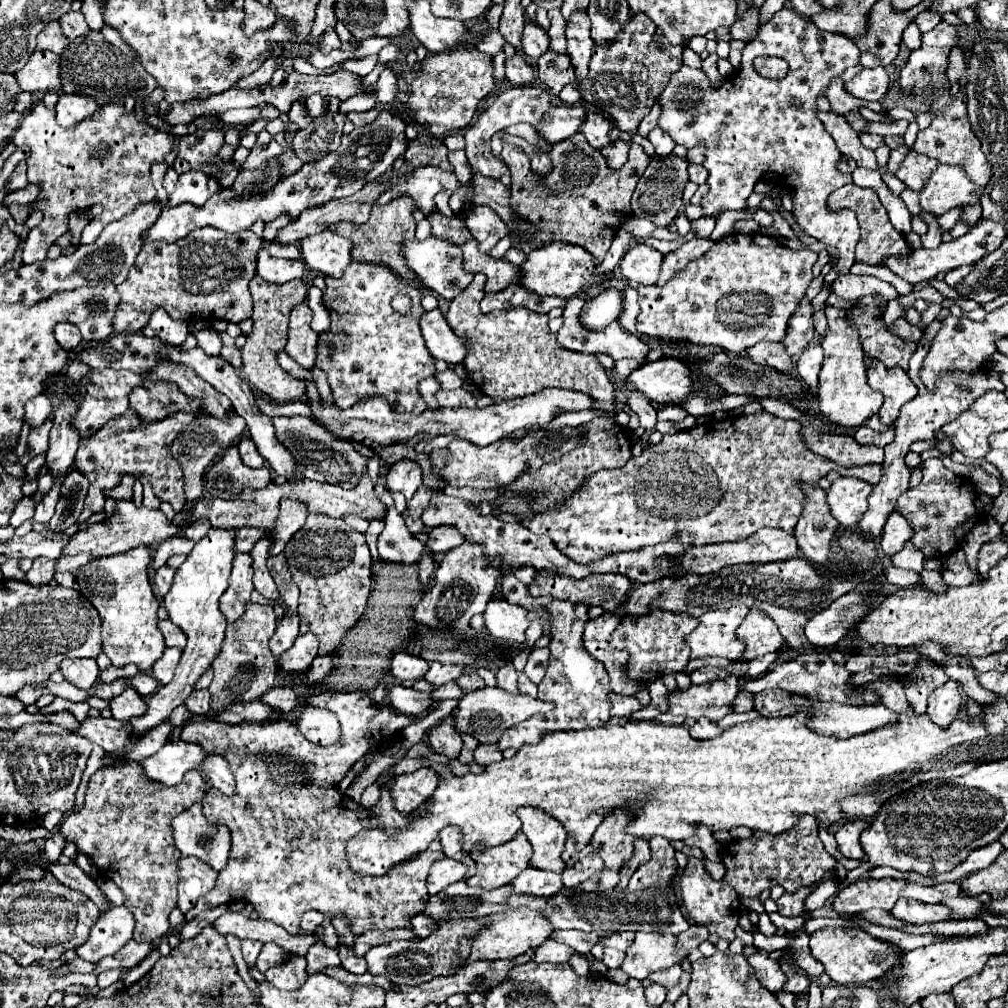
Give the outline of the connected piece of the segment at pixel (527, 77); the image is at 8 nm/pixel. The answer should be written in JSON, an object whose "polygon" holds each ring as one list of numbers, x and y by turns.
{"polygon":[[513,55,513,59,509,59,505,63,507,67,507,79,511,85,527,85,533,83,535,75,537,75,537,67,533,67,531,63,525,61,523,55]]}

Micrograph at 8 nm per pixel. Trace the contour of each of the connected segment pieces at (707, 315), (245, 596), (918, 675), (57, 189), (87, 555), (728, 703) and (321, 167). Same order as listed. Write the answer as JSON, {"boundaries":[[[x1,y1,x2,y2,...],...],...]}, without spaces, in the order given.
{"boundaries":[[[731,233,731,235,725,235,723,239,715,241,711,251,705,253,701,259,697,261,691,261,685,271,681,271,679,275,675,275,671,281,667,281,663,287,657,287,657,285,639,285,639,315,637,315,637,331,647,335,647,337,653,337,653,339,687,339,689,343,697,343,697,345,717,345,717,347,723,347,727,351,733,351,733,353,743,353,745,347,753,347,753,343,759,343,759,341,781,341,785,339,785,331,787,331,787,321,789,317,795,313,797,309,797,303,801,303,801,299,805,297,805,291,809,287,809,283,813,281,813,265,817,261,817,255,815,251,811,249,791,249,767,235,761,235,761,233]],[[239,553,233,559,233,573,229,579,229,587,221,597,221,613,225,615,227,623,235,623,245,613,245,605,249,603,253,591,253,567,251,567,251,555]],[[921,659,921,663,915,665,913,673,907,675,907,681,903,681,907,701,913,709,919,709,923,713,928,706,929,693,947,679,943,667,935,665,933,661]],[[37,103,29,113,25,113,21,125,17,127,17,131,11,139,15,143,15,147,25,147,31,151,27,157,27,165,29,165,27,179,29,179,29,183,41,185,41,193,37,197,37,201,39,201,37,209,43,211,43,221,29,233,29,237,23,245,23,261,35,263,35,261,47,259,49,245,67,231,67,217,73,211,87,211,97,203,101,203,105,207,103,215,99,219,91,221,81,235,81,243,93,243,99,237,99,233,105,229,105,225,109,225,111,221,125,217,141,203,157,201,157,193,155,193,155,187,153,187,150,177,150,168,153,163,164,161,164,157,171,152,172,139,171,133,155,129,145,121,139,121,135,115,129,115,125,111,125,107,119,103,101,107,97,111,97,115,93,115,93,117,85,119,83,123,69,127,69,129,63,129,57,125,53,109,47,109,43,103]],[[117,501,117,511,113,513,109,523,95,523,85,531,79,531,69,545,63,551,63,557,57,563,57,571,75,571,89,563,91,559,103,557,103,555,115,555,125,553,137,545,157,545,163,539,169,539,179,533,179,527,175,527,161,509,147,509,147,507,135,507,131,501]],[[729,677,715,683,691,685,689,691,677,689,669,697,669,713,691,719,707,717,713,723,719,723,725,715,735,713,733,701,739,693,737,685,739,681,735,677]],[[383,111,377,123,379,123,379,133,373,131,373,135,345,135,337,151,325,155,321,161,305,163,297,173,285,177,269,191,253,189,253,191,243,191,241,195,233,195,229,199,221,199,219,193,213,193,203,207,193,207,193,203,163,207,155,225,149,227,141,237,143,243,155,243,155,241,175,243,201,227,215,227,225,233,237,233,249,229,255,219,263,219,265,223,269,223,279,213,289,213,293,217,299,217,301,211,307,207,323,205,331,199,343,199,353,195,365,183,389,171,393,161,407,151,409,141,405,137,405,125,407,125,405,119,401,119,391,111]]]}

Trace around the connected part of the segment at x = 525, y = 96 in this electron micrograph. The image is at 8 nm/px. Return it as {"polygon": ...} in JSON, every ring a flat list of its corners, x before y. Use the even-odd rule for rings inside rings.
{"polygon":[[511,87,507,91,503,91,497,101,479,115,479,119,465,131,465,141,467,141,467,147,465,147,465,153,467,153,467,159,473,167,475,173,479,175,485,175,489,179,499,179,501,175,509,173,507,169,507,163,503,163,501,159,497,159,493,153,491,153,491,135,497,133,499,129,505,129,509,125,515,125,515,123,529,123,533,127,541,125,545,119,545,111,549,111,551,105,551,95,541,89,541,87]]}

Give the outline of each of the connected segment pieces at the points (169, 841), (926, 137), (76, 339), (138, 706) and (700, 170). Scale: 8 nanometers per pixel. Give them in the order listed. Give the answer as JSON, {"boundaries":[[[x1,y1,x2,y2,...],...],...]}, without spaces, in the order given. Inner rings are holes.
{"boundaries":[[[117,763,115,767,105,765,97,773,91,775,85,791,85,803,79,811,71,811,61,827,59,833,65,837,65,841,75,843,75,847,83,853,87,853,99,871,113,879,125,893,125,905,135,915,135,941,155,941,163,937,169,931,169,913,177,907,177,885,179,885,179,859,181,853,175,849,173,837,171,837,171,819,185,811,185,807,191,807,195,801,205,799,205,777,199,771,185,773,185,779,175,785,167,787,157,781,145,779,139,763]],[[955,99,953,103,949,103,947,111,943,111,931,123,931,127,927,127,925,131,919,131,913,149,919,151,919,153,925,153,925,155,929,155,929,157,933,157,933,159,937,159,945,165,961,165,967,171,969,179,973,183,977,183,979,187,985,187,987,181,989,181,987,157,981,151,979,139,971,131,969,117,967,117,967,107,965,107,965,101,961,101,961,99]],[[59,323,57,327,55,327,55,339,57,339,57,343,61,345,61,347,65,347,65,349,77,349,79,345,81,345,81,333,79,333,79,329,77,327,73,327,73,323]],[[125,687,125,691,117,697,113,697,109,701,109,707,111,707,111,713,115,719,119,721,125,721,129,717,137,717,137,715,143,715,147,705,145,705,145,699,133,689,133,687]],[[689,165,689,181,701,185,707,181,707,171,703,165]]]}

